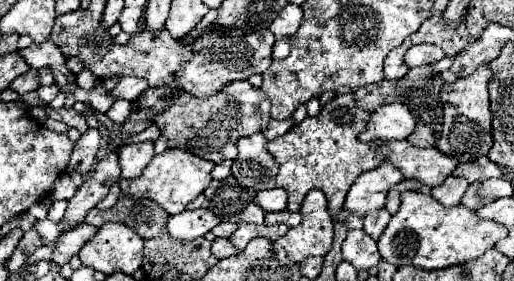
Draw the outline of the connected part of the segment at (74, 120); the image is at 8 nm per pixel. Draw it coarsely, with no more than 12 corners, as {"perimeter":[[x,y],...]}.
{"perimeter":[[41,106],[47,118],[65,122],[81,134],[89,130],[85,116],[71,110]]}

